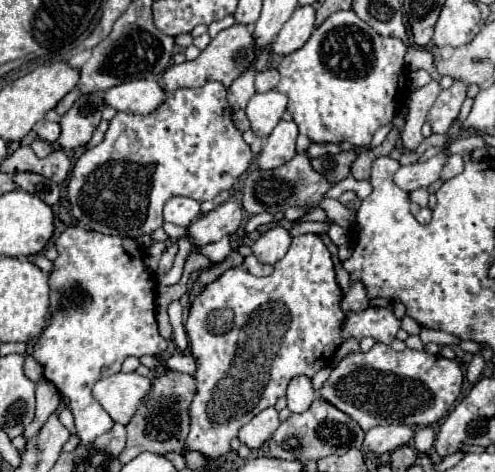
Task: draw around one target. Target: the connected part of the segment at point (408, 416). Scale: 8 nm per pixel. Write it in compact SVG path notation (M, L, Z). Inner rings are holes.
M375 344L369 352L347 354L321 388L321 398L351 416L365 432L385 424L431 426L439 422L459 398L463 372L455 360L425 350L403 352Z

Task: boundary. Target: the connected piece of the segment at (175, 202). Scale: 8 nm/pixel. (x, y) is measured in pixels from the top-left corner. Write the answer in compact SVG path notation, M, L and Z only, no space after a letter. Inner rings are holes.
M175 196L165 204L163 216L165 216L165 222L171 222L177 226L189 226L199 216L199 202L191 198Z

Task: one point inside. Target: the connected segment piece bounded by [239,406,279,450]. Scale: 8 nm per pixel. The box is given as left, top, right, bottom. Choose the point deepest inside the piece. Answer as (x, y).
(260, 429)

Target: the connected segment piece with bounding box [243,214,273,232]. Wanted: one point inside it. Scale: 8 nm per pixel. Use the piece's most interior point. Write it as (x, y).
(254, 222)

